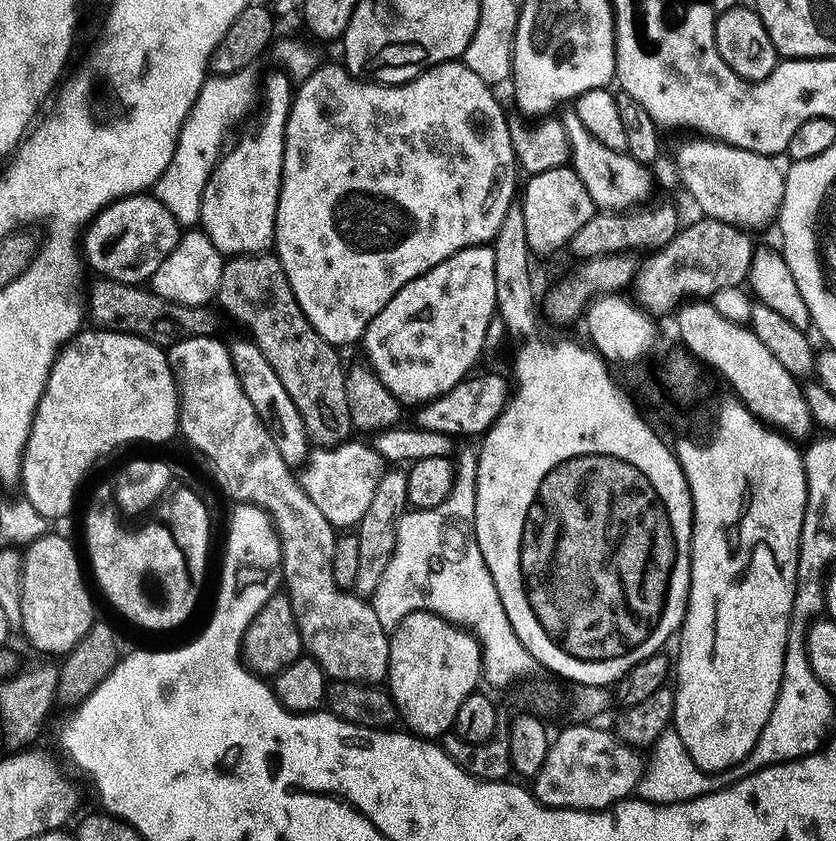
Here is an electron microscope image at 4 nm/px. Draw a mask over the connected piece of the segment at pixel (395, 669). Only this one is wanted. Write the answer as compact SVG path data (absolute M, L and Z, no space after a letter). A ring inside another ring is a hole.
M413 608L392 628L387 629L384 649L384 675L388 680L386 691L393 708L400 713L403 723L416 732L440 732L449 727L455 710L468 696L475 696L486 679L485 645L471 625L442 612L430 612L426 608Z

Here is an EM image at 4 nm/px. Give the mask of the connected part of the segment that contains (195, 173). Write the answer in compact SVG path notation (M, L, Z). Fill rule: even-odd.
M209 78L204 82L204 89L196 95L196 101L188 111L188 117L176 140L176 149L170 158L170 166L163 171L158 182L154 182L151 191L162 202L174 220L181 226L201 223L204 215L204 187L208 177L208 165L216 152L220 138L220 129L225 118L225 111L218 110L222 104L231 105L231 96L236 92L237 81L232 78Z

